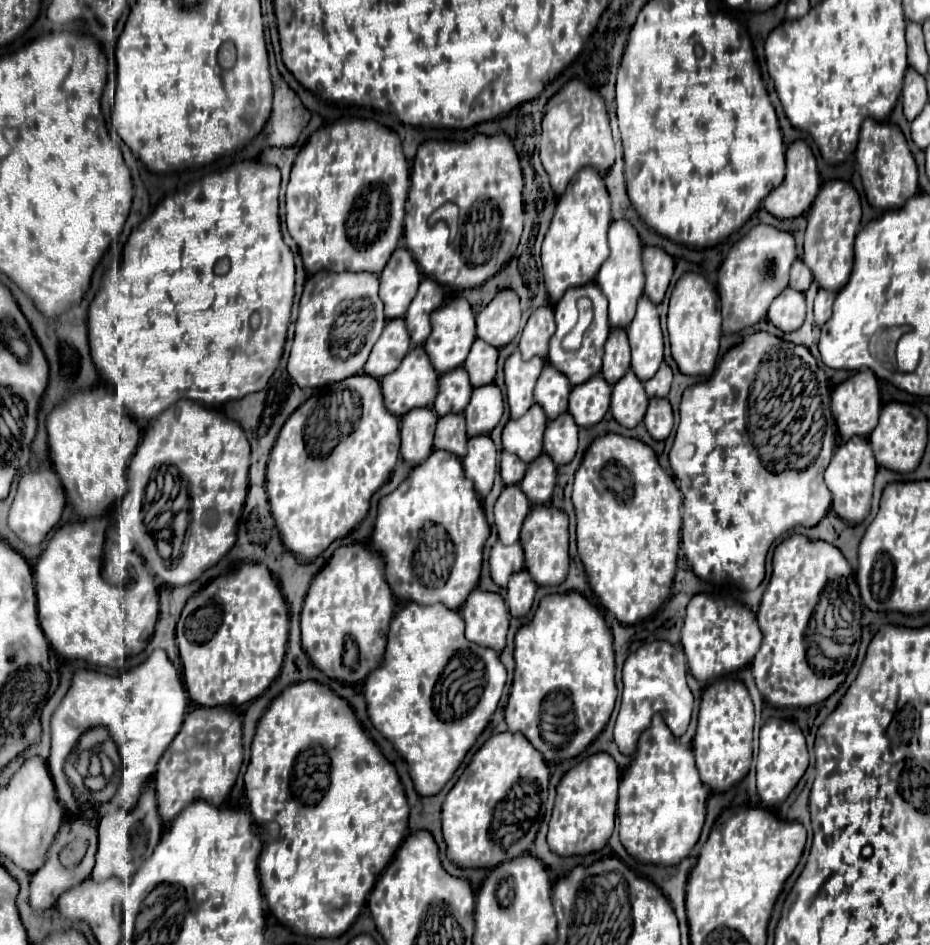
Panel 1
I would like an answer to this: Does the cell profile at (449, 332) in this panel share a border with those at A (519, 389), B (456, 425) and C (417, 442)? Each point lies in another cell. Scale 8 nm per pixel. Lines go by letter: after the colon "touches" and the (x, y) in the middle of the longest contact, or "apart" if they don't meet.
A: apart
B: apart
C: apart

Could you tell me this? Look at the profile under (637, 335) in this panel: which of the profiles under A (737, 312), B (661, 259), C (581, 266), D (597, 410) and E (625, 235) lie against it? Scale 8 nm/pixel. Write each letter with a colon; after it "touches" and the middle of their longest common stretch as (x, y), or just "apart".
A: apart
B: touches (649, 299)
C: apart
D: apart
E: touches (635, 310)

